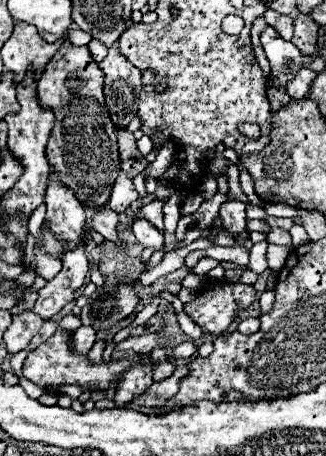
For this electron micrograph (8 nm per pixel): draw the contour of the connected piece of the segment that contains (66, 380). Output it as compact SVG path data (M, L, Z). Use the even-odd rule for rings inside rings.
M59 329L51 339L41 343L37 349L29 351L23 365L23 375L43 389L59 389L61 385L79 385L83 391L107 391L111 383L117 383L117 379L121 379L121 371L125 371L125 367L129 367L133 359L141 359L141 355L129 355L109 363L101 361L99 365L95 365L87 359L87 355L81 355L73 349L71 333Z

